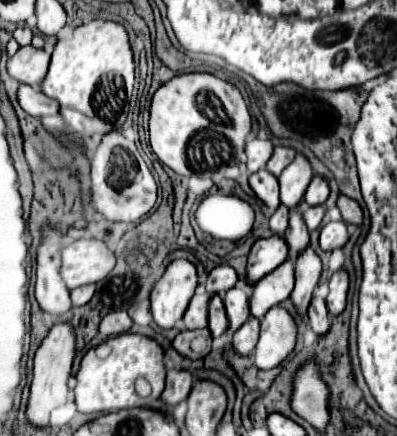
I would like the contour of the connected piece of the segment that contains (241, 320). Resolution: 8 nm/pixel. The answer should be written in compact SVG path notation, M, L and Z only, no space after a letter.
M234 287L224 295L224 307L228 307L228 333L236 333L250 317L248 295L242 287Z

